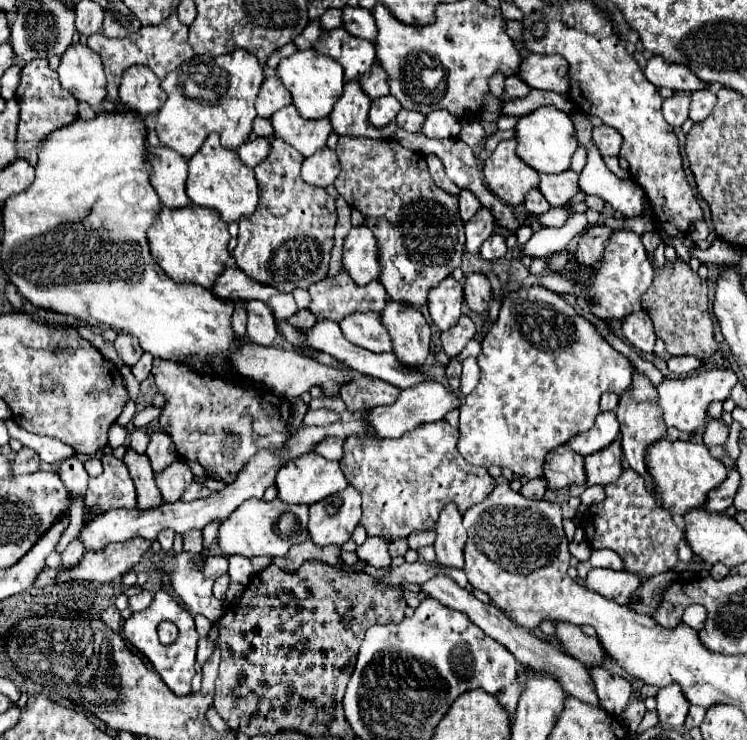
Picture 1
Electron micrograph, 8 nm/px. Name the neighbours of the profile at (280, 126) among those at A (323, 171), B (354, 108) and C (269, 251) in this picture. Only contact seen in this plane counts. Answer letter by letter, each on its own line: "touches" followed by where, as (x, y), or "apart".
A: touches (316, 150)
B: touches (330, 124)
C: touches (291, 145)

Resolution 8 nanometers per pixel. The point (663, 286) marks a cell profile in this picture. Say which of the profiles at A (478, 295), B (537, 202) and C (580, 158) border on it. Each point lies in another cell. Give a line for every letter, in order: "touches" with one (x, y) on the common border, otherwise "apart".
A: apart
B: apart
C: apart

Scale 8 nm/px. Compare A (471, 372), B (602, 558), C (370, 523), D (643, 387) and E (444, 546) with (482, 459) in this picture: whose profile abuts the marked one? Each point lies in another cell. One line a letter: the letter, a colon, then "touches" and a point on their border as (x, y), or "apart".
A: touches (478, 379)
B: apart
C: touches (463, 456)
D: touches (630, 383)
E: apart

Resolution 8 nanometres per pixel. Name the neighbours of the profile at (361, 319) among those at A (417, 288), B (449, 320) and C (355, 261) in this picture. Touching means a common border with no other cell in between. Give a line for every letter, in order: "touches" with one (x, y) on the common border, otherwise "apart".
A: apart
B: apart
C: apart

